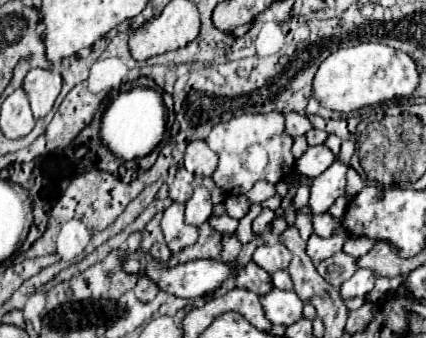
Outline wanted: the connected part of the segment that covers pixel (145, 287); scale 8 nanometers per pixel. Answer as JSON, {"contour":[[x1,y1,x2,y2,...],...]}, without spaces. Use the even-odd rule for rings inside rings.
{"contour":[[138,279,134,293,142,303,148,303,156,297,156,287,154,287,154,283,150,283,150,279]]}

